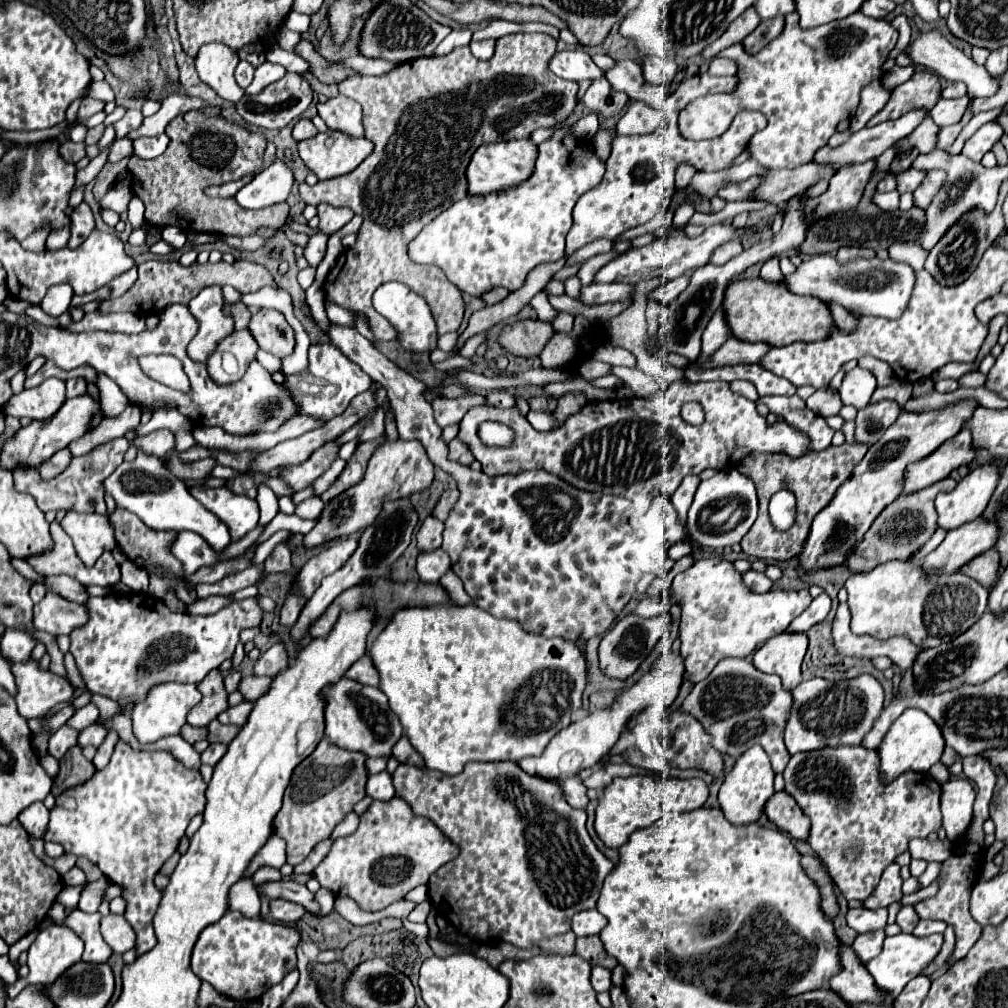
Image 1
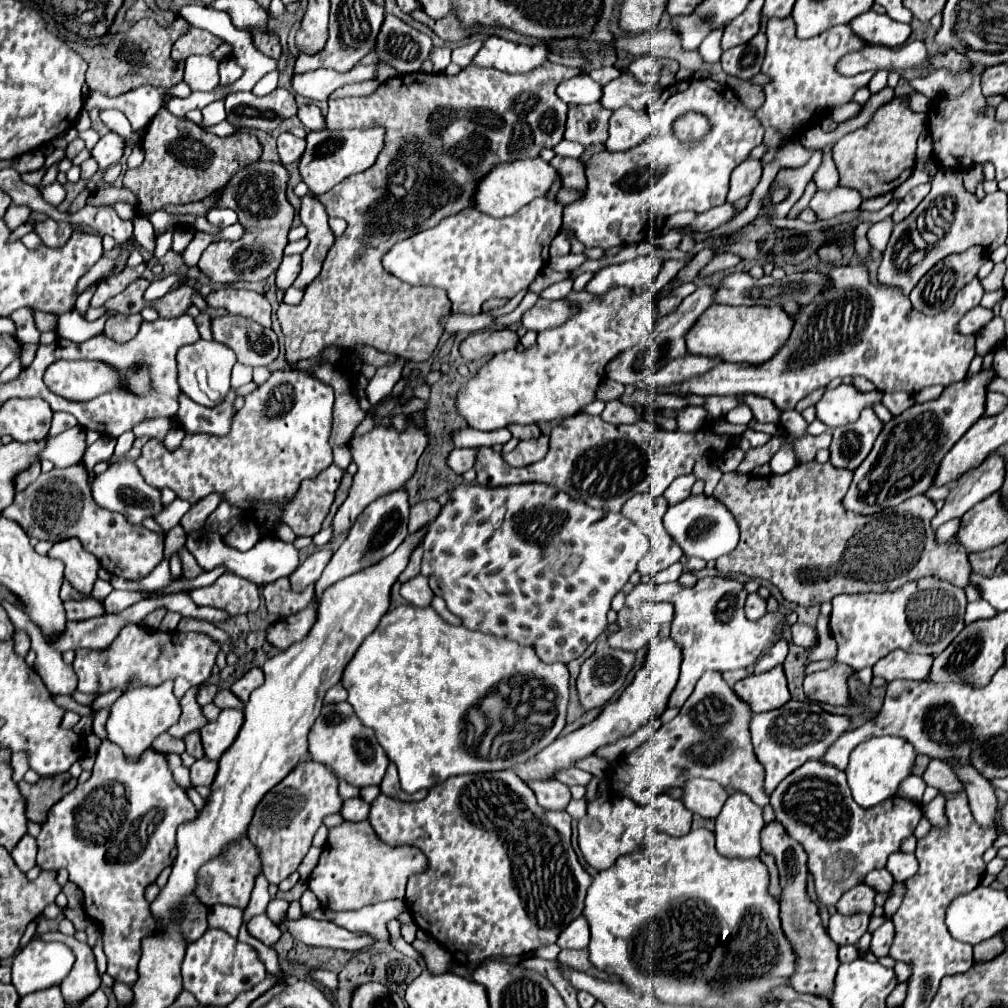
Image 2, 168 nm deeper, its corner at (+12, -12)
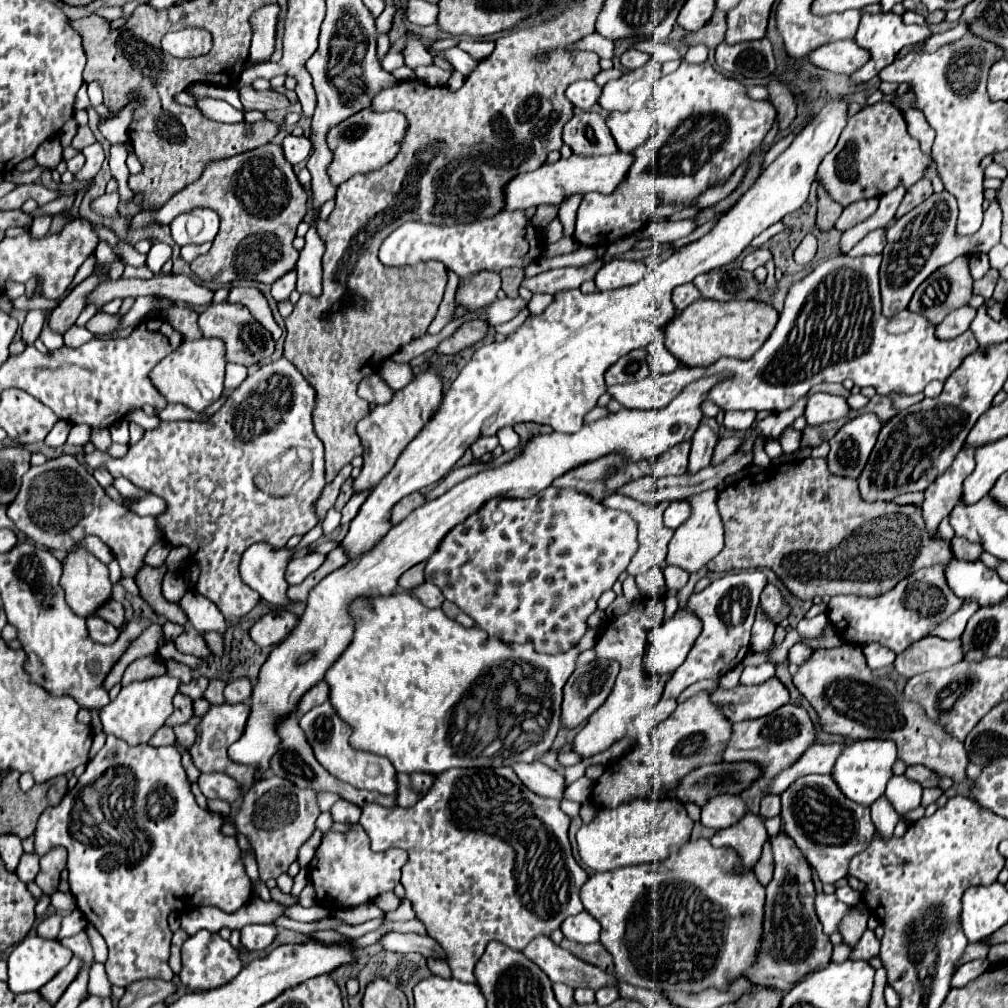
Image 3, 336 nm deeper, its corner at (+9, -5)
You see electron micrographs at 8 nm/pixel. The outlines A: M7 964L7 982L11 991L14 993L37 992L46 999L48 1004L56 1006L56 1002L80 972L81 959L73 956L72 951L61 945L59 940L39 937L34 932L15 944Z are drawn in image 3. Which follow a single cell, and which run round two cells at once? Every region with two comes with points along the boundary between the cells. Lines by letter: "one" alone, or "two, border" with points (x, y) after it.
A: two, border (73, 956), (55, 975), (37, 992)

